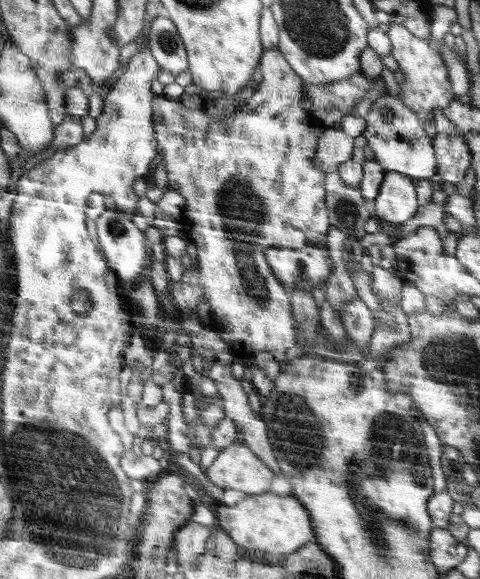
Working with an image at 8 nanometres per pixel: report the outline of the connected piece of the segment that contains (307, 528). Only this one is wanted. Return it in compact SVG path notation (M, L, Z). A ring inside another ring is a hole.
M267 491L265 494L247 495L235 506L222 504L217 505L216 509L219 526L246 552L249 560L253 558L262 563L269 562L279 554L287 556L313 538L309 511L303 508L303 503L293 494L279 495Z

